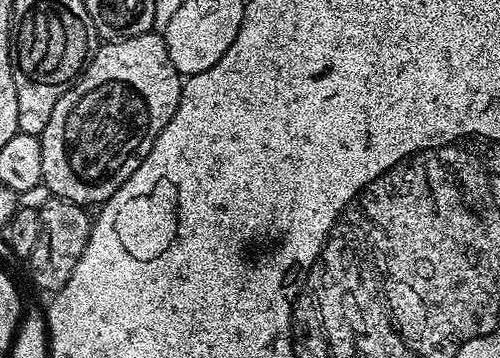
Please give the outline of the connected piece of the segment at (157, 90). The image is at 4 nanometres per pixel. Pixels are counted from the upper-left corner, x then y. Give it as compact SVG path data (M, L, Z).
M152 30L145 34L137 34L137 38L125 38L124 40L100 43L94 49L93 55L88 59L87 67L84 68L82 76L72 84L69 91L61 94L57 106L53 106L53 115L50 116L41 137L43 184L47 186L50 195L84 206L92 206L91 204L95 204L94 206L103 205L131 177L133 170L137 170L137 166L141 166L141 162L147 157L149 150L153 150L153 142L157 138L157 134L161 134L161 130L165 130L169 118L173 118L173 114L177 110L177 102L181 98L182 89L183 80L178 70L174 68L172 59L169 58L169 50L166 49L166 42L160 33Z

